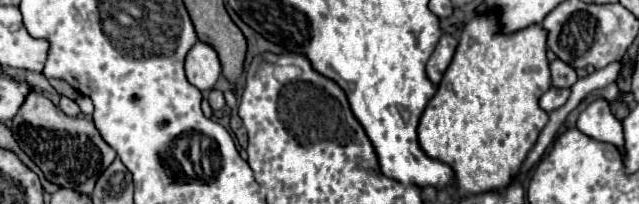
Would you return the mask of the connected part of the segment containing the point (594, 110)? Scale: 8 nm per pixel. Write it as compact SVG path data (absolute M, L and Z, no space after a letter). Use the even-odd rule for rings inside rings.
M597 99L597 101L589 103L585 111L581 111L581 115L577 119L577 129L595 141L611 143L619 151L623 151L621 121L617 121L613 117L609 103L605 99Z

